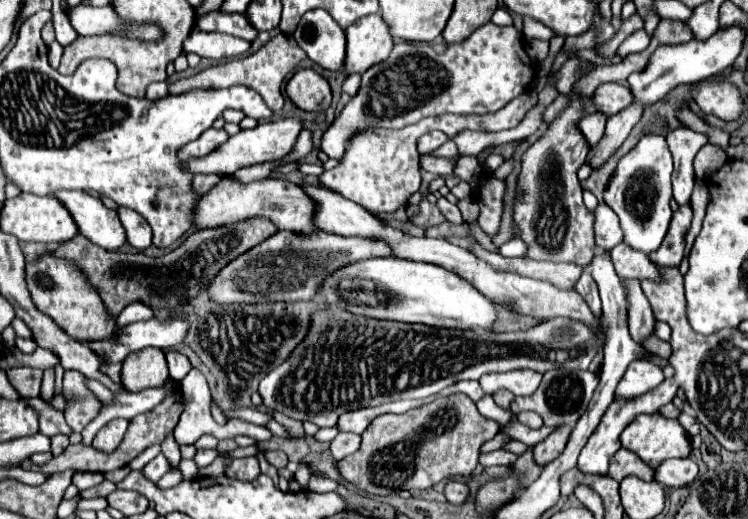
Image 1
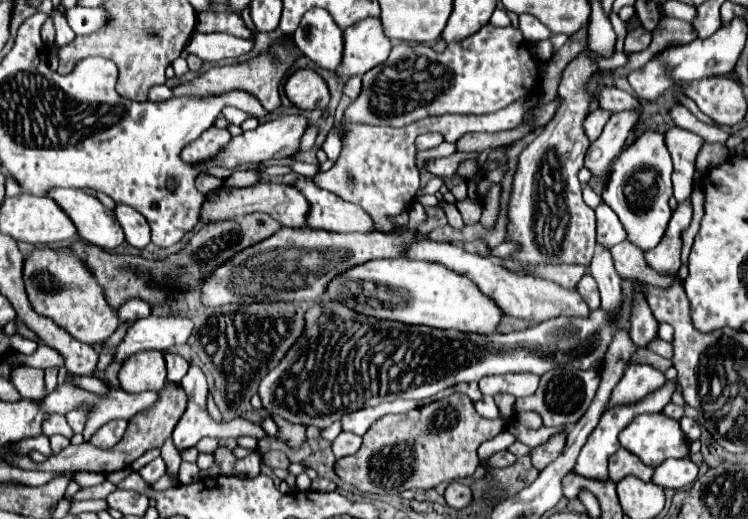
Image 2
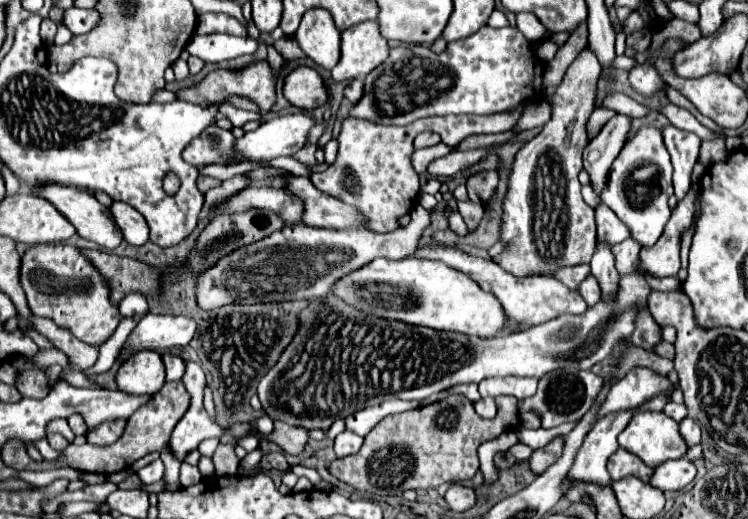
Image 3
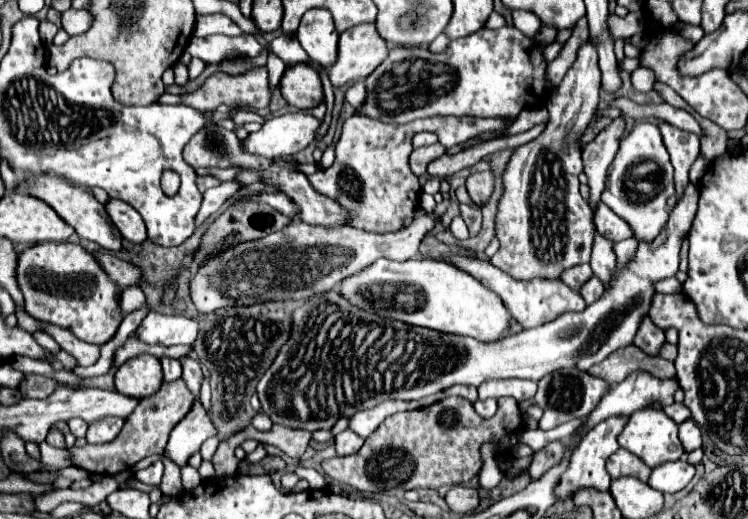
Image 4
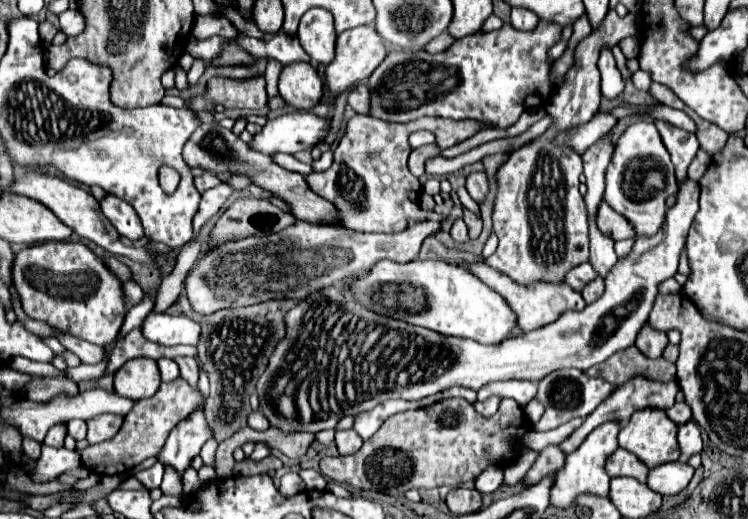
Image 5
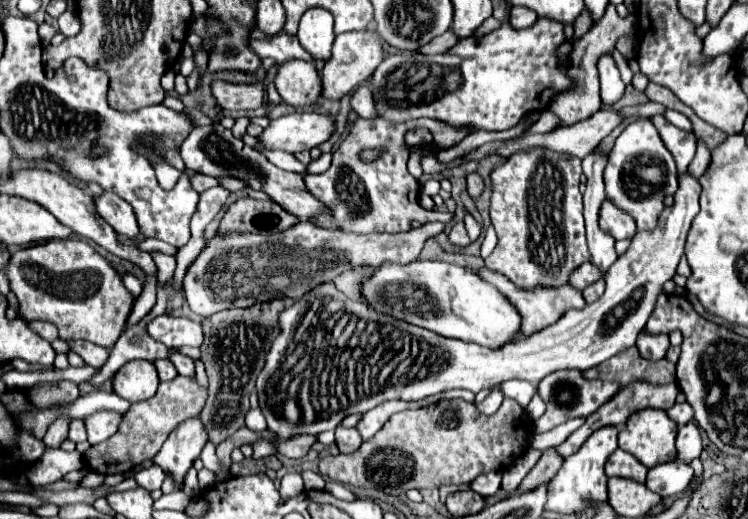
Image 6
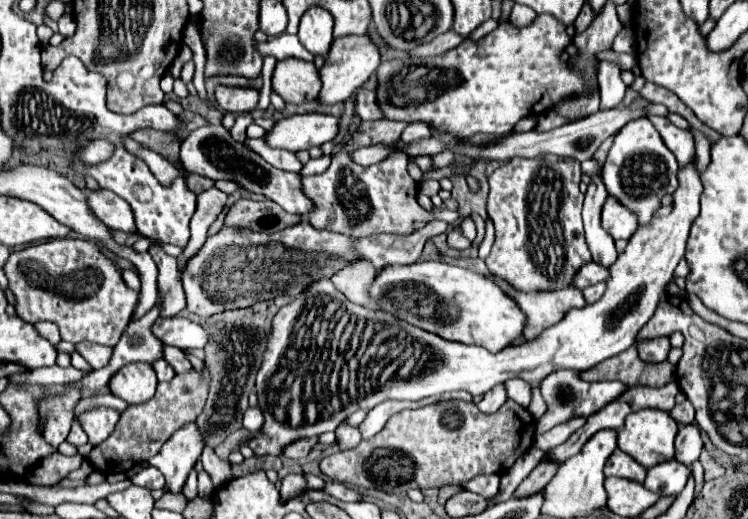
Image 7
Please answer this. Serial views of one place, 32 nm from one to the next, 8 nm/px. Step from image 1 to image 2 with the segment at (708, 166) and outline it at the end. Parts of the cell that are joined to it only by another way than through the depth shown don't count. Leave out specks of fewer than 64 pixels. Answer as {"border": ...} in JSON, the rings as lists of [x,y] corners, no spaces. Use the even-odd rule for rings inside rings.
{"border":[[[704,144],[698,152],[698,158],[695,161],[696,170],[700,171],[702,175],[708,173],[708,170],[712,170],[712,164],[718,166],[718,164],[724,164],[728,160],[728,150],[726,146],[722,144]]]}

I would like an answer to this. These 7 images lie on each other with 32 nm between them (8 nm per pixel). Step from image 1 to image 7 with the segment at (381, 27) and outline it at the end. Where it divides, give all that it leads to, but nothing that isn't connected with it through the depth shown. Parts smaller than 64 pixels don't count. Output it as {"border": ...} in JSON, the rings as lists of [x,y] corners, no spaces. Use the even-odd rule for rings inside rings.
{"border":[[[370,34],[336,38],[332,48],[330,48],[330,54],[328,54],[328,58],[320,70],[320,78],[322,78],[320,100],[326,104],[344,102],[346,98],[356,94],[356,90],[376,72],[378,66],[380,66],[380,50],[378,50],[378,44],[372,40]]]}

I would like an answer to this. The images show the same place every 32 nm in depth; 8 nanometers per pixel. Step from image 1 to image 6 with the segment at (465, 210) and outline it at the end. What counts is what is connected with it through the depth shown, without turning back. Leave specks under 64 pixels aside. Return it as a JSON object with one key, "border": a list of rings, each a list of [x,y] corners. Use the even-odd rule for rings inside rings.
{"border":[[[468,212],[468,214],[464,216],[464,224],[466,224],[466,232],[468,232],[470,240],[476,240],[476,238],[480,236],[480,232],[482,232],[480,222],[476,222],[476,218],[474,218],[474,216]]]}

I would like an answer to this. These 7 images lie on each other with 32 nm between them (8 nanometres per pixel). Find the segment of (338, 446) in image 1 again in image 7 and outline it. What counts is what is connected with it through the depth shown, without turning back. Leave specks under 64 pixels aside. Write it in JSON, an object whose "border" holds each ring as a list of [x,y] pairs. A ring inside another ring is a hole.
{"border":[[[340,424],[336,428],[336,444],[340,446],[340,450],[352,450],[360,444],[360,432],[358,428],[354,426],[346,426],[346,424]]]}

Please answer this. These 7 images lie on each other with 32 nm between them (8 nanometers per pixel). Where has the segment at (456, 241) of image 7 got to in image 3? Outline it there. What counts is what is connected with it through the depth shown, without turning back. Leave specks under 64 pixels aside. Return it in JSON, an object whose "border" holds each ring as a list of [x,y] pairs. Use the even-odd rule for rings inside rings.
{"border":[[[452,210],[452,212],[450,212],[450,216],[448,216],[448,224],[450,224],[450,228],[452,228],[454,232],[458,232],[460,236],[466,234],[466,224],[464,224],[464,220],[462,220],[462,216],[460,216],[458,210]]]}

